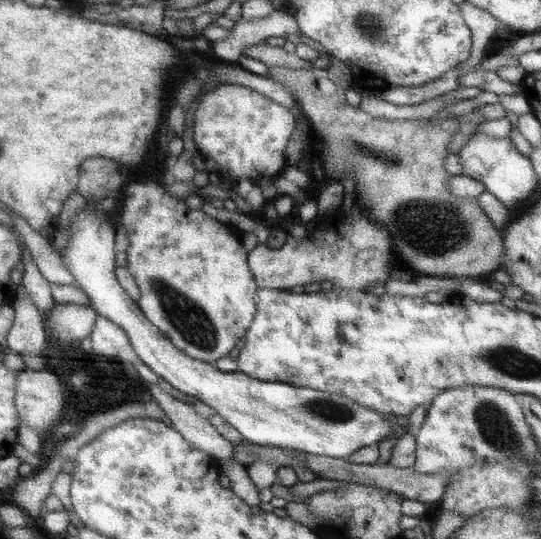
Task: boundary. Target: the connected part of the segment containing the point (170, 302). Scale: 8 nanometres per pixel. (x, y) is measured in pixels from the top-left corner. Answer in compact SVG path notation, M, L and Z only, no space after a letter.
M145 180L127 183L123 194L123 200L118 205L118 213L122 219L122 225L127 229L127 236L130 242L130 247L127 252L128 264L126 269L128 273L134 275L134 279L140 288L141 294L138 299L138 307L143 311L144 315L177 347L183 351L188 357L198 359L200 361L212 363L229 353L236 347L238 339L245 337L250 324L257 315L256 306L256 280L250 272L250 267L247 262L247 253L244 246L242 246L240 234L228 223L222 222L216 218L212 218L204 214L202 210L190 210L186 206L185 200L178 200L170 196L164 190L165 184L162 182L154 182L153 180Z

